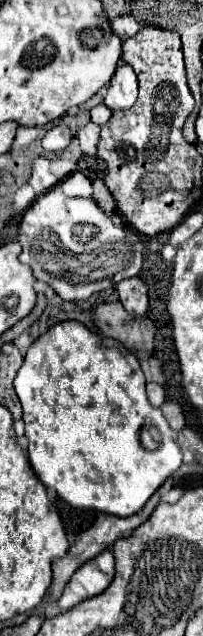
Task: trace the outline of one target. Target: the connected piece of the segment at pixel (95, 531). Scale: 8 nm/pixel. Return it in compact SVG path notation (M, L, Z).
M155 493L155 495L149 499L147 507L145 507L141 513L135 513L133 517L113 517L113 515L105 515L105 513L101 513L101 515L95 519L95 523L93 523L87 531L83 531L83 533L77 535L77 539L75 539L75 543L69 547L67 555L61 557L61 559L57 559L57 561L53 563L53 583L51 583L51 587L49 587L49 597L51 597L51 599L59 599L61 593L63 593L65 583L71 579L71 575L73 575L83 563L91 561L95 555L99 555L101 551L105 551L107 545L111 545L115 539L127 537L129 531L137 529L137 527L149 517L149 513L153 511L153 507L155 507L157 503L159 503L159 493Z

